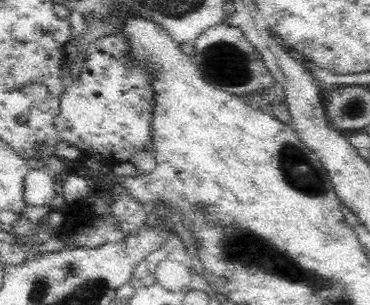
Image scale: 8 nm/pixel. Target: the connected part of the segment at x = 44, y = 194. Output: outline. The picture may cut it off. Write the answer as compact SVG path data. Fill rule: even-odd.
M31 169L24 180L24 203L32 207L48 205L52 208L58 205L58 195L54 184L56 175L39 169Z

